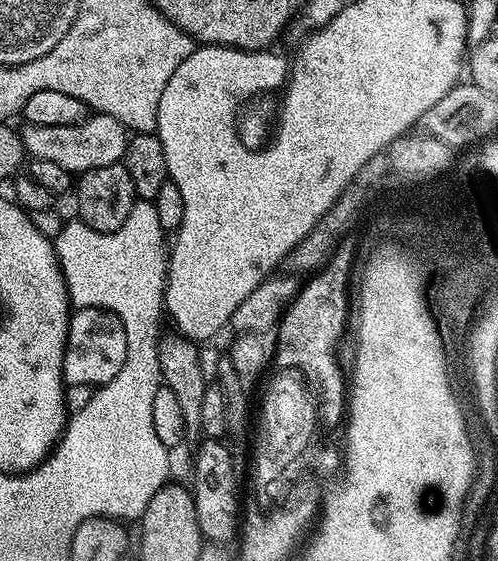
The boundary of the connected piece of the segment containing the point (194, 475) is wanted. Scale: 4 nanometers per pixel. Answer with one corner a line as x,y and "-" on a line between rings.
203,438
195,450
195,467
191,470
189,489
195,501
197,524
207,542
231,544
240,533
241,490
239,474
235,471
235,458
226,446
226,441

